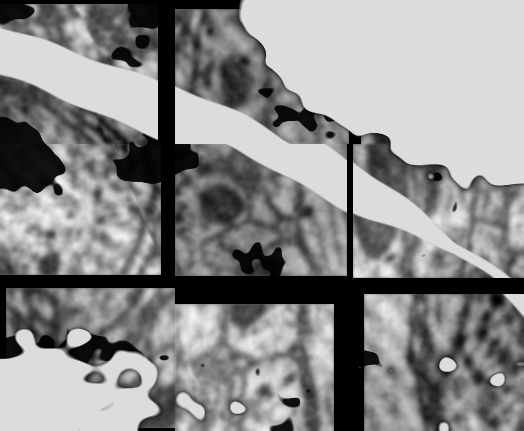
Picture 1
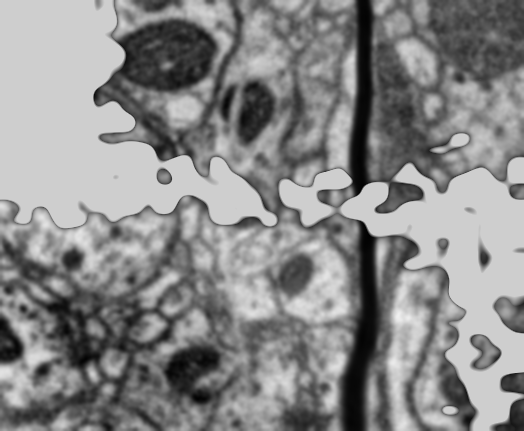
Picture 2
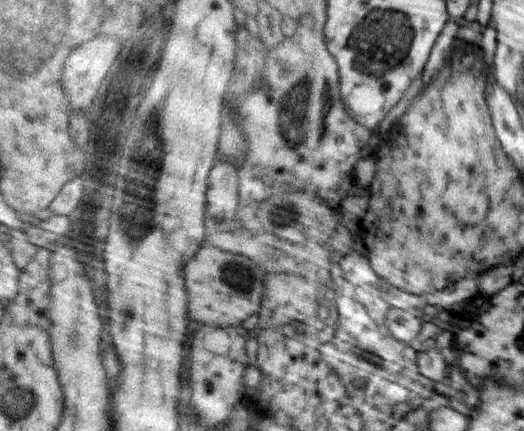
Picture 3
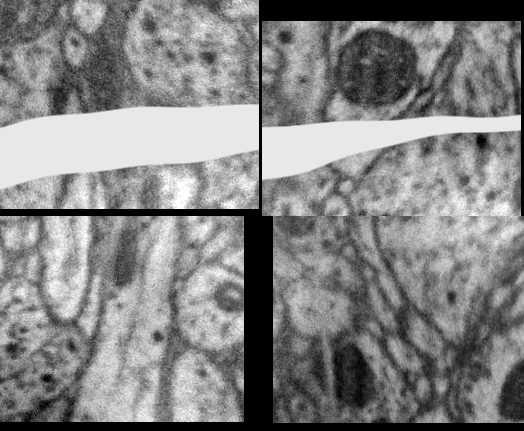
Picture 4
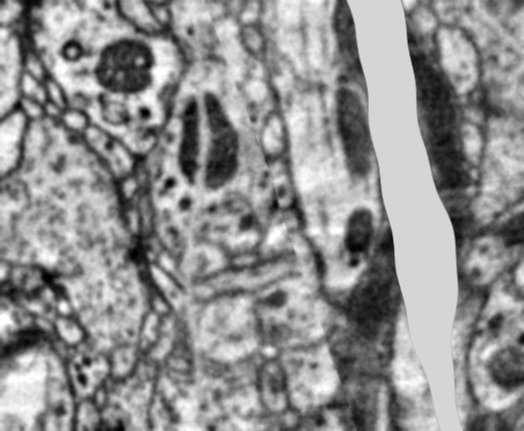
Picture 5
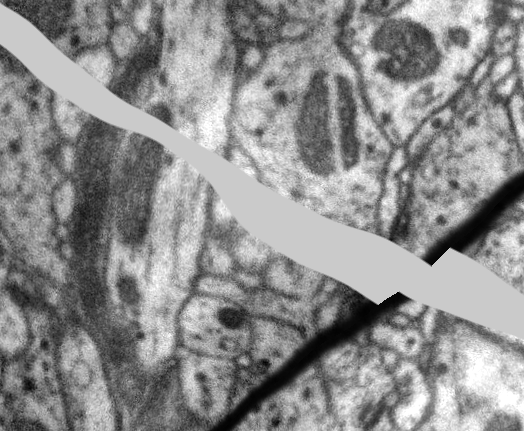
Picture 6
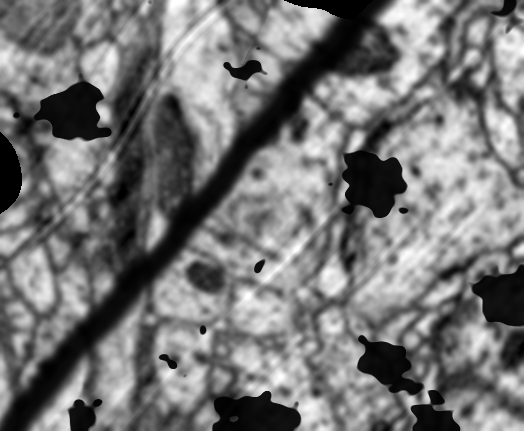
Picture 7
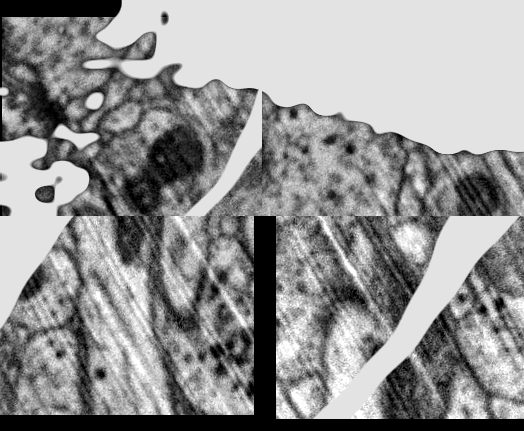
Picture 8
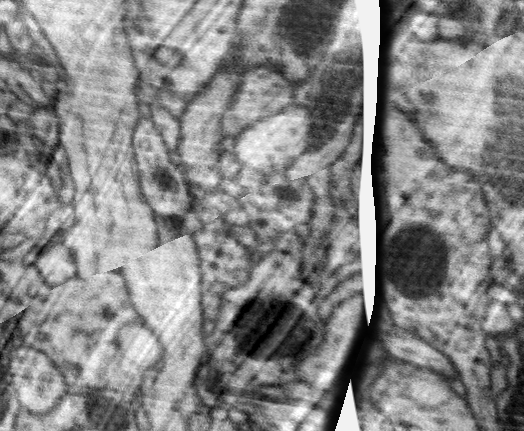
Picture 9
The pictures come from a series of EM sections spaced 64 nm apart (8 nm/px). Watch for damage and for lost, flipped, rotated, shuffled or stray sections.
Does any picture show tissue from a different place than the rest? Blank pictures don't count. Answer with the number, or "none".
9

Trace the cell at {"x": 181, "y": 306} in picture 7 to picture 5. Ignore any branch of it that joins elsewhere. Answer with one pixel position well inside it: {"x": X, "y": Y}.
{"x": 305, "y": 303}

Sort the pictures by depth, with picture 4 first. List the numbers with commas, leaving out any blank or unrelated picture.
4, 8, 1, 2, 3, 7, 6, 5

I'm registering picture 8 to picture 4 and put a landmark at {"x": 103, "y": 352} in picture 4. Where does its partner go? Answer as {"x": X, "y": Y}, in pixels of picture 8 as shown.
{"x": 141, "y": 339}

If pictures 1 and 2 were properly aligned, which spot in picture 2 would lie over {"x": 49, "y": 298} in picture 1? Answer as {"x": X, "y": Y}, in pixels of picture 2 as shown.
{"x": 55, "y": 280}

